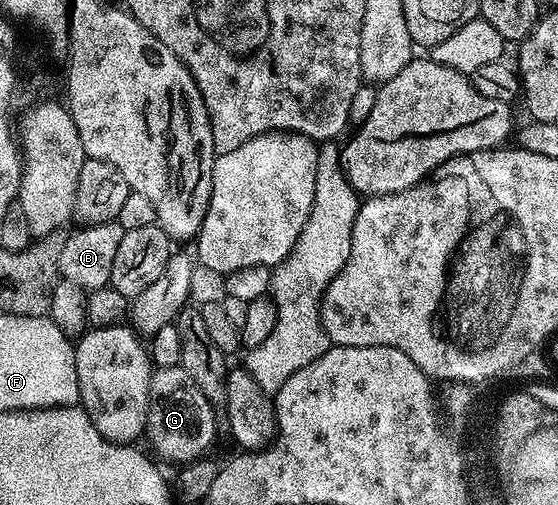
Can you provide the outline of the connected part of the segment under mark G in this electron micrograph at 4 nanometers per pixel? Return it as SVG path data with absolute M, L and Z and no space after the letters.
M179 366L158 368L154 371L149 387L149 409L145 432L153 448L165 460L193 462L213 444L213 435L219 424L218 409L199 389L193 387L191 378Z

